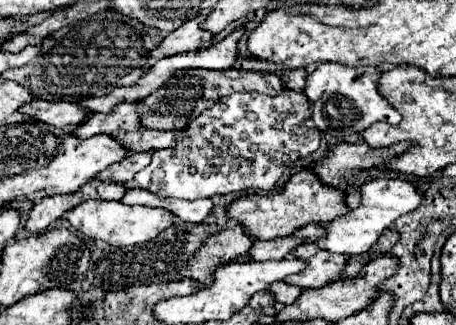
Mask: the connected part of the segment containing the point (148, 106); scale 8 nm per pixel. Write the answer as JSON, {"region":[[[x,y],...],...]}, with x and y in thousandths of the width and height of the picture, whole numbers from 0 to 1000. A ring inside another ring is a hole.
{"region":[[[443,209],[386,222],[355,271],[325,289],[320,302],[303,308],[303,357],[307,382],[329,400],[404,400],[430,357],[461,332],[465,314],[478,314],[491,295],[513,283],[570,283],[601,295],[618,277],[618,246],[605,228],[575,228],[575,222],[535,222],[535,215],[487,215],[461,222]]]}

